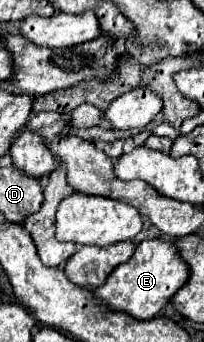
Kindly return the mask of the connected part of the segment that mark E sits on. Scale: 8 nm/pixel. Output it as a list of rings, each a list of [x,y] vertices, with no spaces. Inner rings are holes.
[[[146,238],[138,244],[132,258],[120,264],[108,276],[104,286],[94,290],[94,294],[112,310],[126,312],[140,320],[150,320],[170,302],[176,290],[180,290],[184,282],[188,282],[188,274],[188,264],[176,252],[174,242],[166,242],[162,238]]]

